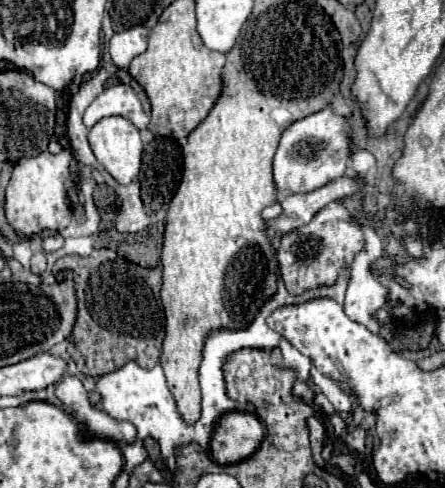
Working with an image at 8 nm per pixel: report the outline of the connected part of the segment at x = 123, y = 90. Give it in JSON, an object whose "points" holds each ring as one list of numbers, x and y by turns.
{"points":[[113,85,107,87,85,111,83,121,87,127,93,127,97,121,101,121,103,117,111,117,111,115,121,115,125,119,129,119,139,131,147,131,149,125,149,117,143,113,141,101,137,99,137,95,133,93,133,89,129,85]]}

